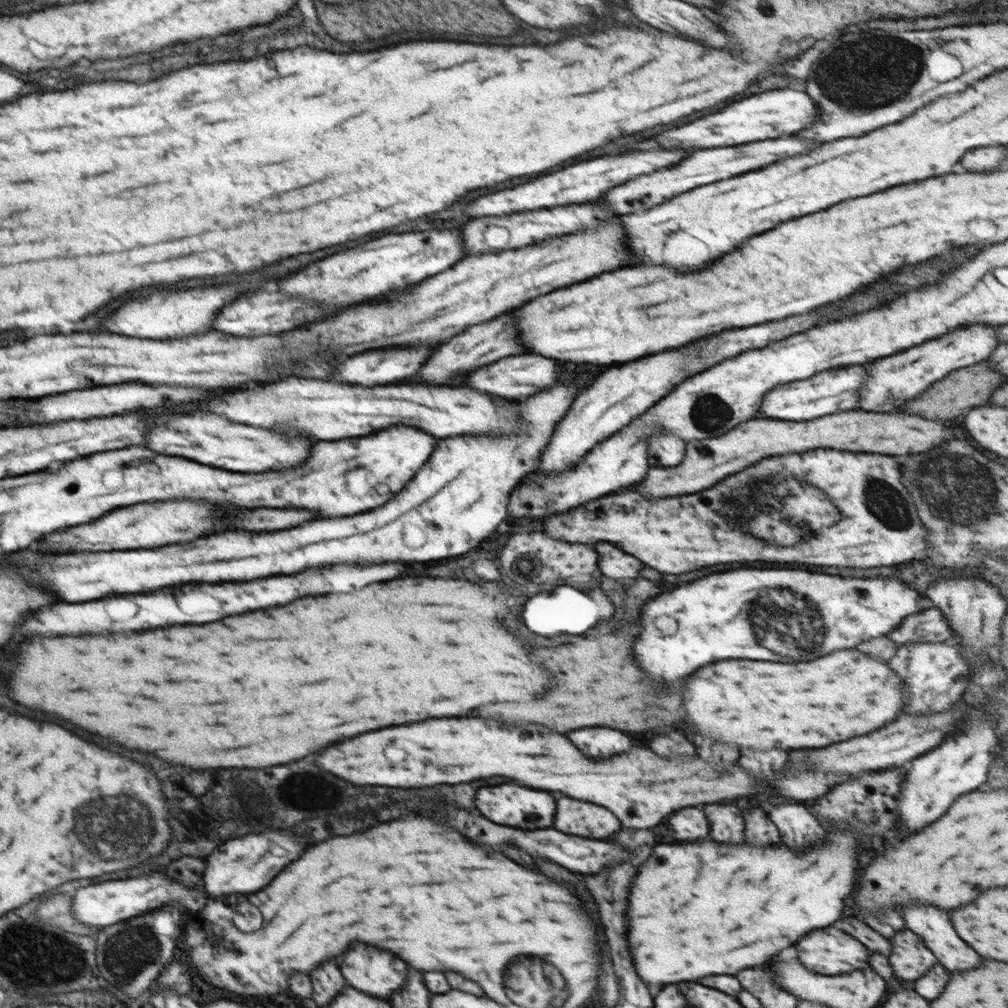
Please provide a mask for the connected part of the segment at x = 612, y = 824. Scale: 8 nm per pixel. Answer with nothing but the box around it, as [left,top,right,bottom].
[554,798,620,840]

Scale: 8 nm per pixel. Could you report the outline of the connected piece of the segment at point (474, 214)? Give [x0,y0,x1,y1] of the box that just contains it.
[464,150,692,218]

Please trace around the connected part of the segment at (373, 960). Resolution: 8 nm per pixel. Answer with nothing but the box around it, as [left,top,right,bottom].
[340,942,406,1000]

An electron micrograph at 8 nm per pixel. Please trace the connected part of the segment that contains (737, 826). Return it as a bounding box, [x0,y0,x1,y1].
[706,804,744,842]

